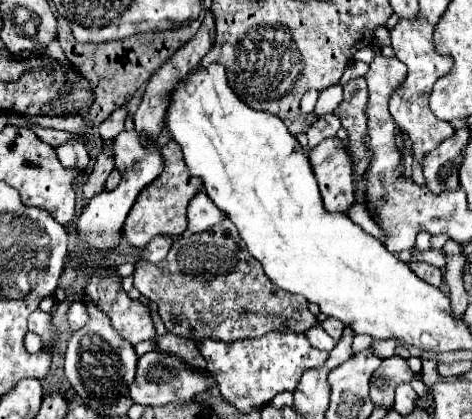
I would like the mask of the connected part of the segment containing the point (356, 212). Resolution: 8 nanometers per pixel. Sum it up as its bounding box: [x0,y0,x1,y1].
[347,200,385,242]

